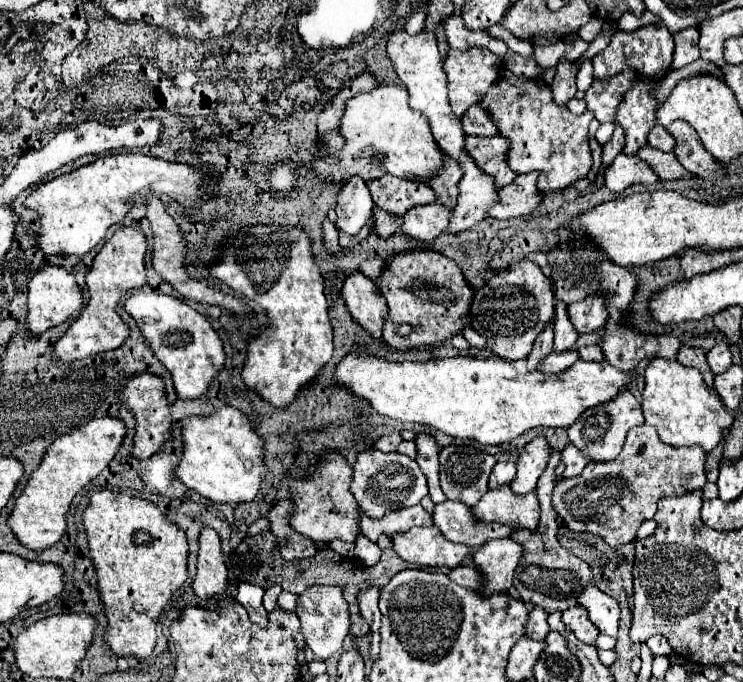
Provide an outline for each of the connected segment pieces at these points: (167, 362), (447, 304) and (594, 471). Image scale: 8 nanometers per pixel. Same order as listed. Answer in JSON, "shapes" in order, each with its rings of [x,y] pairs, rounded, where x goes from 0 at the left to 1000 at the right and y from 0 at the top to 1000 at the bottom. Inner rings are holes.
{"shapes":[[[[188,427],[167,438],[164,444],[170,462],[175,462],[199,500],[210,526],[231,550],[234,573],[242,585],[266,585],[277,579],[283,562],[291,556],[301,535],[301,509],[293,488],[283,479],[280,468],[264,453],[253,450],[248,441],[231,433],[218,433],[207,427]]],[[[552,365],[533,371],[514,394],[517,397],[506,409],[522,447],[514,494],[528,512],[549,515],[568,506],[595,503],[624,482],[627,459],[635,444],[635,427],[619,391],[608,380],[581,365]],[[541,474],[555,477],[555,488],[546,494],[536,494],[530,488],[530,482]]],[[[859,623],[845,632],[840,655],[834,667],[821,679],[791,679],[783,696],[770,702],[756,702],[746,714],[743,743],[756,761],[756,767],[770,782],[797,782],[816,793],[818,802],[832,805],[856,790],[856,779],[867,761],[878,761],[883,752],[883,738],[891,729],[902,726],[923,726],[929,720],[945,717],[950,711],[950,691],[948,691],[950,664],[945,655],[902,655],[886,644],[886,635],[875,623]]]]}

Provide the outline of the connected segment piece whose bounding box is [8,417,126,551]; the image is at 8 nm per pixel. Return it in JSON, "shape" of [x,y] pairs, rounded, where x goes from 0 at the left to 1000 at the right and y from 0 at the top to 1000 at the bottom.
{"shape":[[[135,611],[118,617],[113,626],[105,626],[92,638],[81,638],[65,655],[57,679],[40,696],[11,758],[11,773],[32,802],[43,808],[59,808],[81,793],[81,787],[89,782],[86,755],[94,746],[100,726],[145,685],[151,670],[159,664],[167,638],[170,626],[164,617],[153,611]]]}

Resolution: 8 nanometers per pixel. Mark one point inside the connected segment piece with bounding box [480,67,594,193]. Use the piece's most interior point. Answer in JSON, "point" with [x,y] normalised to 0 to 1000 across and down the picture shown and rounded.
{"point":[732,201]}

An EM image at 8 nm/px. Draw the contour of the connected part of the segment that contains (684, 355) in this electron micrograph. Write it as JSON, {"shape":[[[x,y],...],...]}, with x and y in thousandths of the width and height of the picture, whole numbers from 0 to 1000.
{"shape":[[[918,506],[910,526],[913,526],[918,535],[937,538],[937,541],[945,547],[950,565],[956,565],[956,567],[961,565],[961,547],[956,544],[956,538],[953,538],[953,532],[950,532],[950,518],[948,518],[948,515],[942,515],[942,512],[937,512],[937,509],[923,509],[923,506]]]}

